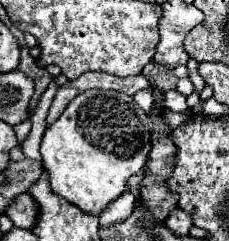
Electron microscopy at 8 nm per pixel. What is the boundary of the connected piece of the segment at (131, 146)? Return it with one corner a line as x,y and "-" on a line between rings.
102,89
78,95
42,137
40,153
52,191
88,215
100,215
126,191
128,179
146,167
150,133
152,119
130,95

